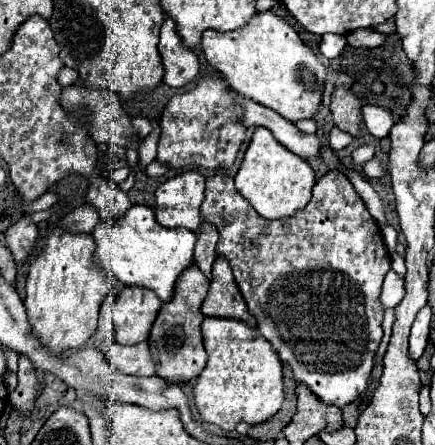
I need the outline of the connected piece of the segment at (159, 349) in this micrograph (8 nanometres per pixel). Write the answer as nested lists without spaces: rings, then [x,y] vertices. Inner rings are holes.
[[[191,264],[183,276],[179,276],[179,284],[175,284],[175,296],[163,304],[149,340],[151,340],[151,352],[153,360],[157,362],[157,376],[165,378],[171,384],[181,384],[187,380],[197,378],[205,364],[207,364],[207,354],[203,348],[203,336],[201,336],[201,302],[207,296],[209,290],[209,280],[207,276],[197,268],[197,264]]]

